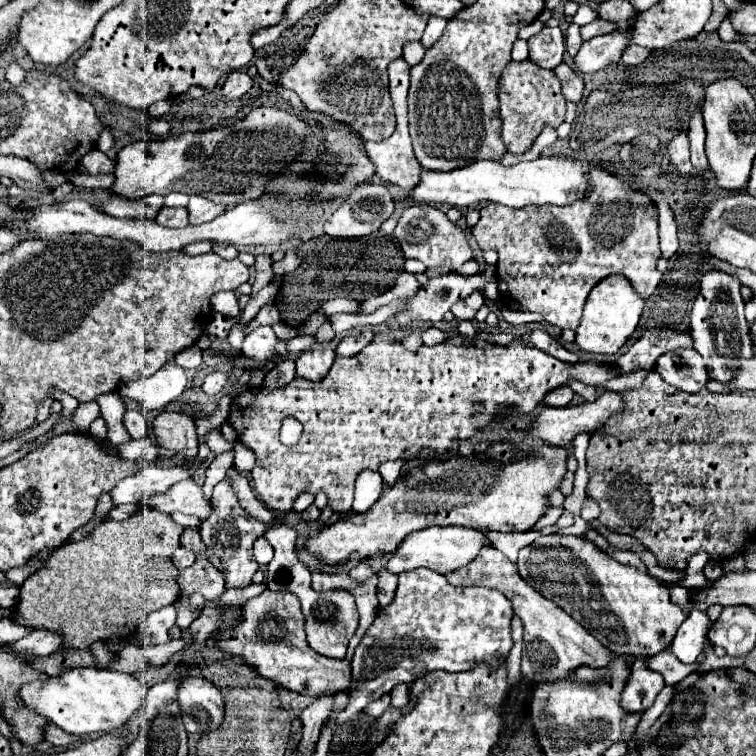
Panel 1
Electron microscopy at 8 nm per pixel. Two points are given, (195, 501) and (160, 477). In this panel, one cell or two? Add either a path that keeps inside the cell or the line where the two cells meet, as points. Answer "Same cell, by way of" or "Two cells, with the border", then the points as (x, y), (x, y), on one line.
Two cells, with the border (140, 505), (142, 499), (152, 496), (154, 493), (165, 493), (167, 492), (167, 490), (170, 490), (175, 484), (178, 484), (183, 480), (193, 479)

